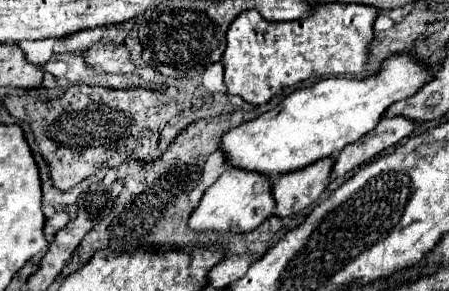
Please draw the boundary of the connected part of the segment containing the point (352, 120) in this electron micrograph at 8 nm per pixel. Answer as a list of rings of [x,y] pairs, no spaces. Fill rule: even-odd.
[[[397,55],[383,63],[377,77],[371,79],[323,79],[311,87],[303,87],[285,97],[275,109],[223,133],[219,149],[225,153],[227,165],[279,177],[305,169],[307,165],[337,155],[345,145],[367,135],[381,119],[385,109],[401,99],[417,93],[431,79],[431,73],[413,57]]]

